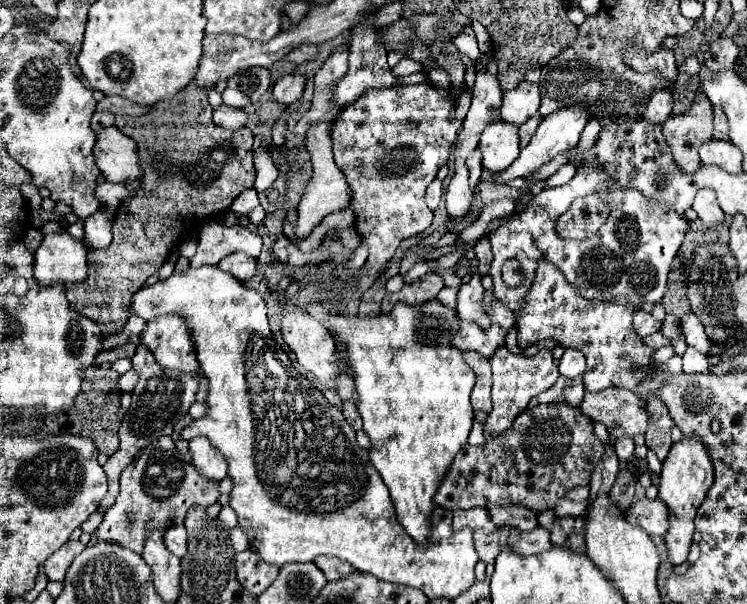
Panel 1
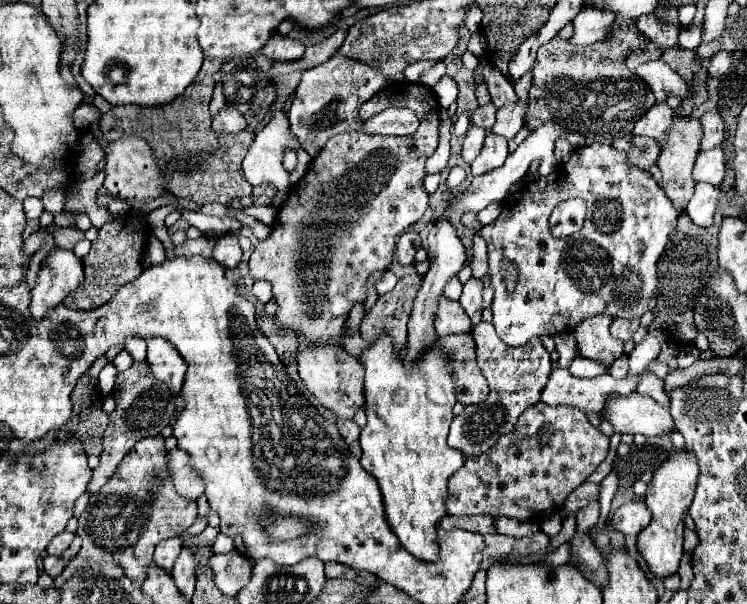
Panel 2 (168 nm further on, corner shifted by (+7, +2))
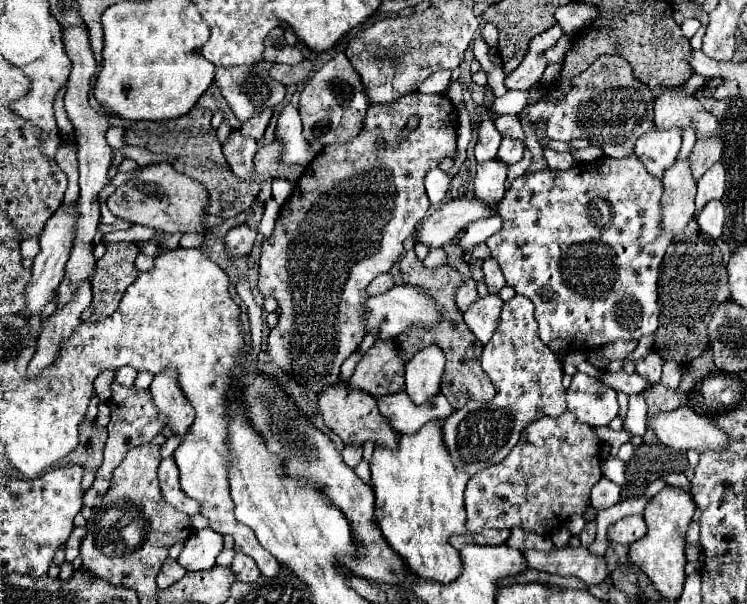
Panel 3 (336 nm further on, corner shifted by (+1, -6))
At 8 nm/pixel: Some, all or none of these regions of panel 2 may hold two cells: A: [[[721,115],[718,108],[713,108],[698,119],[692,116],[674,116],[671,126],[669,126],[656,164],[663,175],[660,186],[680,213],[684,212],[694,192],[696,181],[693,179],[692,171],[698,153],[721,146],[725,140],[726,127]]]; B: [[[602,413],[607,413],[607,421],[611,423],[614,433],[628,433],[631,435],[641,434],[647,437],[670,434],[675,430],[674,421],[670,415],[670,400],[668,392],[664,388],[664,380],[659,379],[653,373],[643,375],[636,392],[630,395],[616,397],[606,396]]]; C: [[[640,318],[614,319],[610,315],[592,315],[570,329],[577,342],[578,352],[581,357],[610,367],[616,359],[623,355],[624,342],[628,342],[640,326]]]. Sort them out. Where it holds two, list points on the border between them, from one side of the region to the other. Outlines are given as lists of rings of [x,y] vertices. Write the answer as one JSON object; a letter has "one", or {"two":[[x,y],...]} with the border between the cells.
{"A":{"two":[[699,118],[698,121],[703,133],[700,138],[700,150]]},"B":{"two":[[636,392],[645,393],[656,402],[669,407]]},"C":{"two":[[614,319],[609,331],[615,337],[624,341]]}}

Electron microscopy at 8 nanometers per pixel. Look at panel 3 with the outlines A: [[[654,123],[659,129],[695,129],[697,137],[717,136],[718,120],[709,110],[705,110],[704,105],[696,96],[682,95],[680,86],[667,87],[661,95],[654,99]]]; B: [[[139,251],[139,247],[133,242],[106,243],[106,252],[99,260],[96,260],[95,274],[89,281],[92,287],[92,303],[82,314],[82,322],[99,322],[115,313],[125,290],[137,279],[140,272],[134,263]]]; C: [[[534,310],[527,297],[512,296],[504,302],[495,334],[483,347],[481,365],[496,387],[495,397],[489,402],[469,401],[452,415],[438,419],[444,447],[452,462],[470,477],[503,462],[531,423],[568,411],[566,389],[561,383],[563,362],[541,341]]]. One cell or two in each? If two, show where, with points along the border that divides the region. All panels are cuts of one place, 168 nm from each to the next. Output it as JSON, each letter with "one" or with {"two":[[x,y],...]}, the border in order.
{"A":"one","B":"one","C":"one"}

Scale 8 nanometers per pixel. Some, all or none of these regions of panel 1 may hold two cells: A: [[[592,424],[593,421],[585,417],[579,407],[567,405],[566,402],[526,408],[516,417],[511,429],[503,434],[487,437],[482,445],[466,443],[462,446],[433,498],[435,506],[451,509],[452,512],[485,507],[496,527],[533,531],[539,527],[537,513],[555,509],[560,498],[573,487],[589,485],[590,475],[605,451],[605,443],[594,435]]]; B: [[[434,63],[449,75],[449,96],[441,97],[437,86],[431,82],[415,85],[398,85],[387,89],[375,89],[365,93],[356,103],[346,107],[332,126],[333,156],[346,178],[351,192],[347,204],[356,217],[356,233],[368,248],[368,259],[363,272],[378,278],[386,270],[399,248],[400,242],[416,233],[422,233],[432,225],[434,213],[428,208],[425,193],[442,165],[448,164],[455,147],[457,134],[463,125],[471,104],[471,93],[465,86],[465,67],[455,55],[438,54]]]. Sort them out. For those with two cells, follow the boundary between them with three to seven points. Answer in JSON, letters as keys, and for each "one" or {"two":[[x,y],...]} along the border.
{"A":{"two":[[488,509],[492,505],[521,504],[530,508],[536,514]]},"B":"one"}

